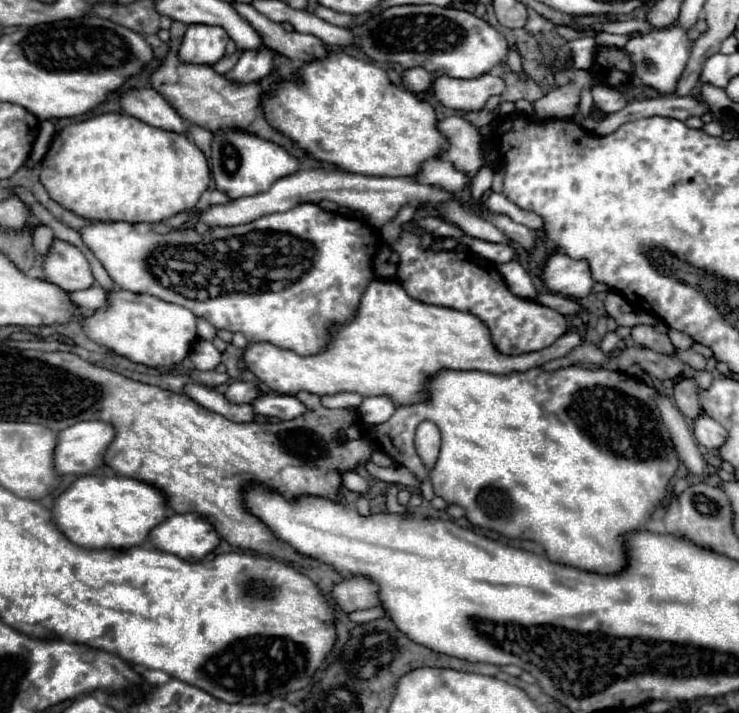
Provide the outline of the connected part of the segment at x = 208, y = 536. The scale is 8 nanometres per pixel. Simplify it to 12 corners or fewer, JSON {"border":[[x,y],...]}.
{"border":[[170,514],[148,542],[200,560],[220,536],[198,514]]}

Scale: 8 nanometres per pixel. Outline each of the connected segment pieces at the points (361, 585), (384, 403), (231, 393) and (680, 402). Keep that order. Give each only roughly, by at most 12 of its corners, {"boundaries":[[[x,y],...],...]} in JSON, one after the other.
{"boundaries":[[[362,576],[344,578],[332,600],[346,614],[378,606],[378,586]],[[370,396],[358,418],[370,424],[386,422],[394,412],[388,396]],[[234,380],[226,398],[250,404],[258,396],[256,382]],[[712,372],[682,378],[674,386],[676,406],[690,420],[704,410],[698,390],[712,382]]]}

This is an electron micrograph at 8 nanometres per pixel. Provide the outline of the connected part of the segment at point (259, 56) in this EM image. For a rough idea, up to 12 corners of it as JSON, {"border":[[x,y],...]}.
{"border":[[244,50],[228,78],[258,82],[272,72],[276,50]]}

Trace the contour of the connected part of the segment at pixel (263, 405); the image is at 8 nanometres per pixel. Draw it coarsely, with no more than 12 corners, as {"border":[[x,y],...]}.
{"border":[[262,394],[252,402],[258,416],[292,420],[306,412],[296,396]]}

